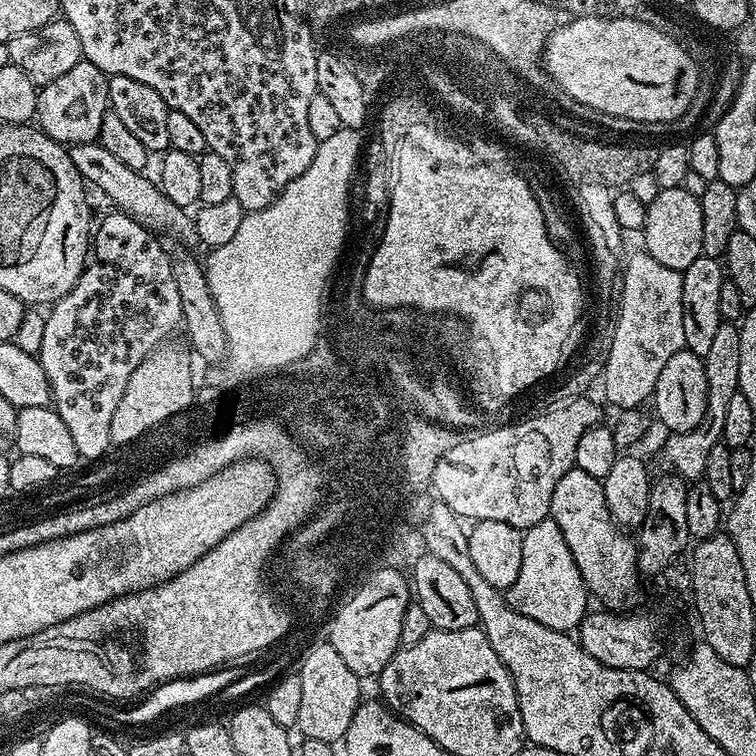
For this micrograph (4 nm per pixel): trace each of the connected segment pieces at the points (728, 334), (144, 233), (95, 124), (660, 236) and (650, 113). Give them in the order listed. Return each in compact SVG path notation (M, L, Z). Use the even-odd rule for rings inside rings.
M721 322L718 326L718 334L708 351L702 358L706 370L706 414L702 414L702 422L694 426L694 430L671 433L664 444L664 460L668 463L667 471L680 477L685 482L696 482L703 477L706 470L706 457L710 455L710 449L721 443L722 425L726 419L726 410L730 398L740 390L740 379L738 378L738 366L742 362L742 342L740 341L740 330L735 323Z
M112 210L101 224L99 221L95 225L91 260L78 282L64 296L62 303L51 305L44 317L38 359L52 391L50 404L62 422L66 422L66 430L70 430L78 454L88 462L99 461L105 455L103 452L110 448L110 421L122 394L126 394L130 374L134 374L142 361L155 348L161 347L171 337L168 335L184 322L174 270L168 261L169 253L166 248L164 252L155 239L159 240L134 217Z
M80 59L66 74L39 89L40 101L36 107L39 127L59 144L93 143L100 135L102 118L108 111L108 73L98 70L89 60Z
M662 188L658 198L646 205L648 213L642 229L643 251L649 252L662 266L683 272L703 250L703 218L700 197L682 188Z
M578 16L567 22L553 31L542 64L553 82L585 109L652 126L679 121L692 107L702 72L697 57L679 40L634 18Z

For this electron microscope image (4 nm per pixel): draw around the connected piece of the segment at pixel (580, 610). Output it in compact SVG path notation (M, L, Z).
M550 516L525 529L521 569L504 597L515 612L533 618L550 629L570 632L579 627L588 611L590 596L562 530Z

